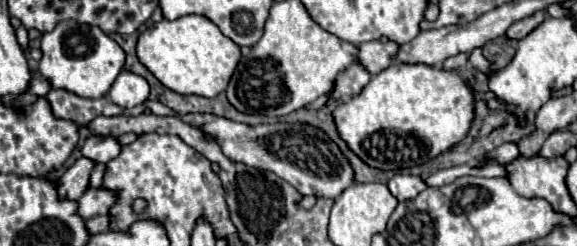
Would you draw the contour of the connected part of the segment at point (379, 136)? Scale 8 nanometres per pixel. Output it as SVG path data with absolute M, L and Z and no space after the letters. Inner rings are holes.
M394 62L386 70L378 72L358 96L350 98L344 104L338 104L332 112L332 118L340 138L362 162L378 170L402 170L424 164L450 146L458 144L472 124L474 98L470 86L460 78L458 72Z

